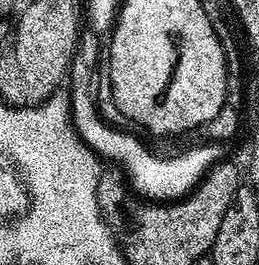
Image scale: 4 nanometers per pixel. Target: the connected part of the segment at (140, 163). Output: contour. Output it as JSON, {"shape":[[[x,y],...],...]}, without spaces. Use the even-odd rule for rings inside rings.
{"shape":[[[88,28],[80,35],[80,41],[76,44],[76,50],[72,53],[72,65],[70,67],[70,97],[72,99],[72,118],[80,118],[79,133],[84,130],[80,137],[92,150],[96,151],[101,159],[115,164],[123,170],[132,189],[137,194],[149,200],[179,200],[189,194],[207,174],[210,167],[225,157],[225,147],[220,144],[206,144],[198,148],[190,148],[183,152],[173,153],[173,158],[159,158],[152,150],[147,150],[134,135],[128,134],[127,129],[100,126],[96,122],[99,111],[92,114],[92,107],[97,105],[96,99],[88,102],[88,78],[92,78],[92,66],[101,69],[102,66],[102,42],[95,30]]]}

